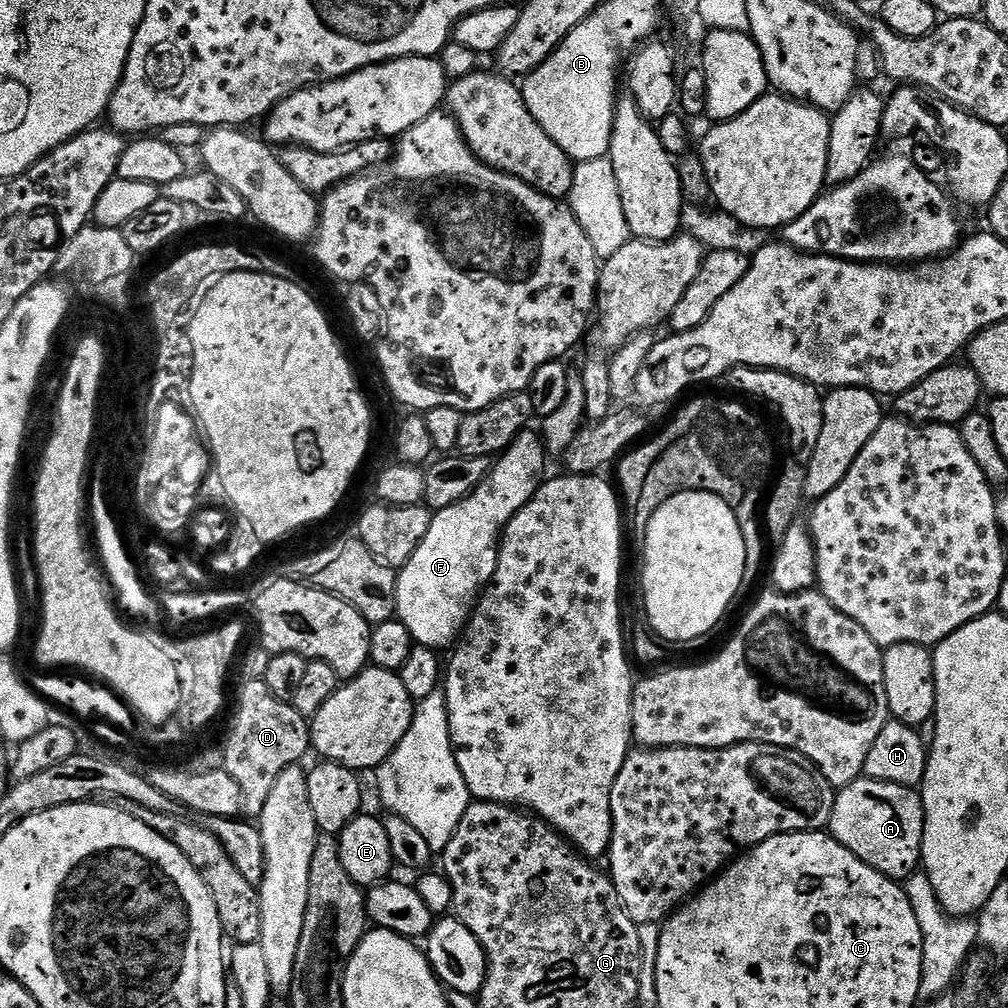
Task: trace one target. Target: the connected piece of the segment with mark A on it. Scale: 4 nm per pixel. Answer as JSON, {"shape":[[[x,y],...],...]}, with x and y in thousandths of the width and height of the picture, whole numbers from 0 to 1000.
{"shape":[[[854,772],[829,787],[820,824],[859,859],[884,873],[896,875],[910,864],[917,834],[917,796],[909,782]]]}

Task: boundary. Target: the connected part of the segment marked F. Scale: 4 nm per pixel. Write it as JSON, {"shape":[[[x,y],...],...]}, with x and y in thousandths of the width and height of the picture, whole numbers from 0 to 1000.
{"shape":[[[528,427],[516,430],[511,438],[485,463],[484,472],[460,496],[450,502],[432,509],[427,518],[427,526],[423,526],[423,534],[419,534],[419,542],[411,546],[407,558],[396,564],[393,572],[393,611],[407,625],[410,636],[418,643],[434,645],[447,644],[455,636],[474,592],[488,578],[488,570],[494,558],[495,542],[500,531],[500,523],[526,498],[526,494],[536,485],[540,468],[540,438]]]}

